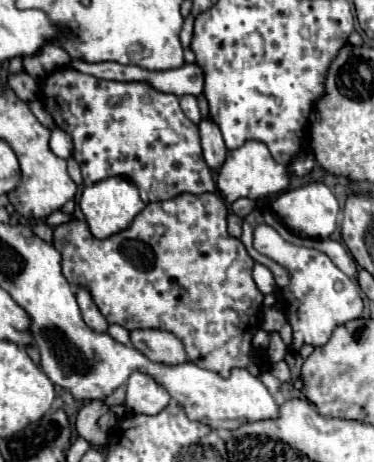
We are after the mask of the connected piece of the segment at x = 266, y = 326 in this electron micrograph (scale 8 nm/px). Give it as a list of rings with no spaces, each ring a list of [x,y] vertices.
[[[265,307],[263,309],[261,329],[267,333],[279,333],[285,343],[291,343],[291,327],[287,323],[287,317],[277,307]]]

